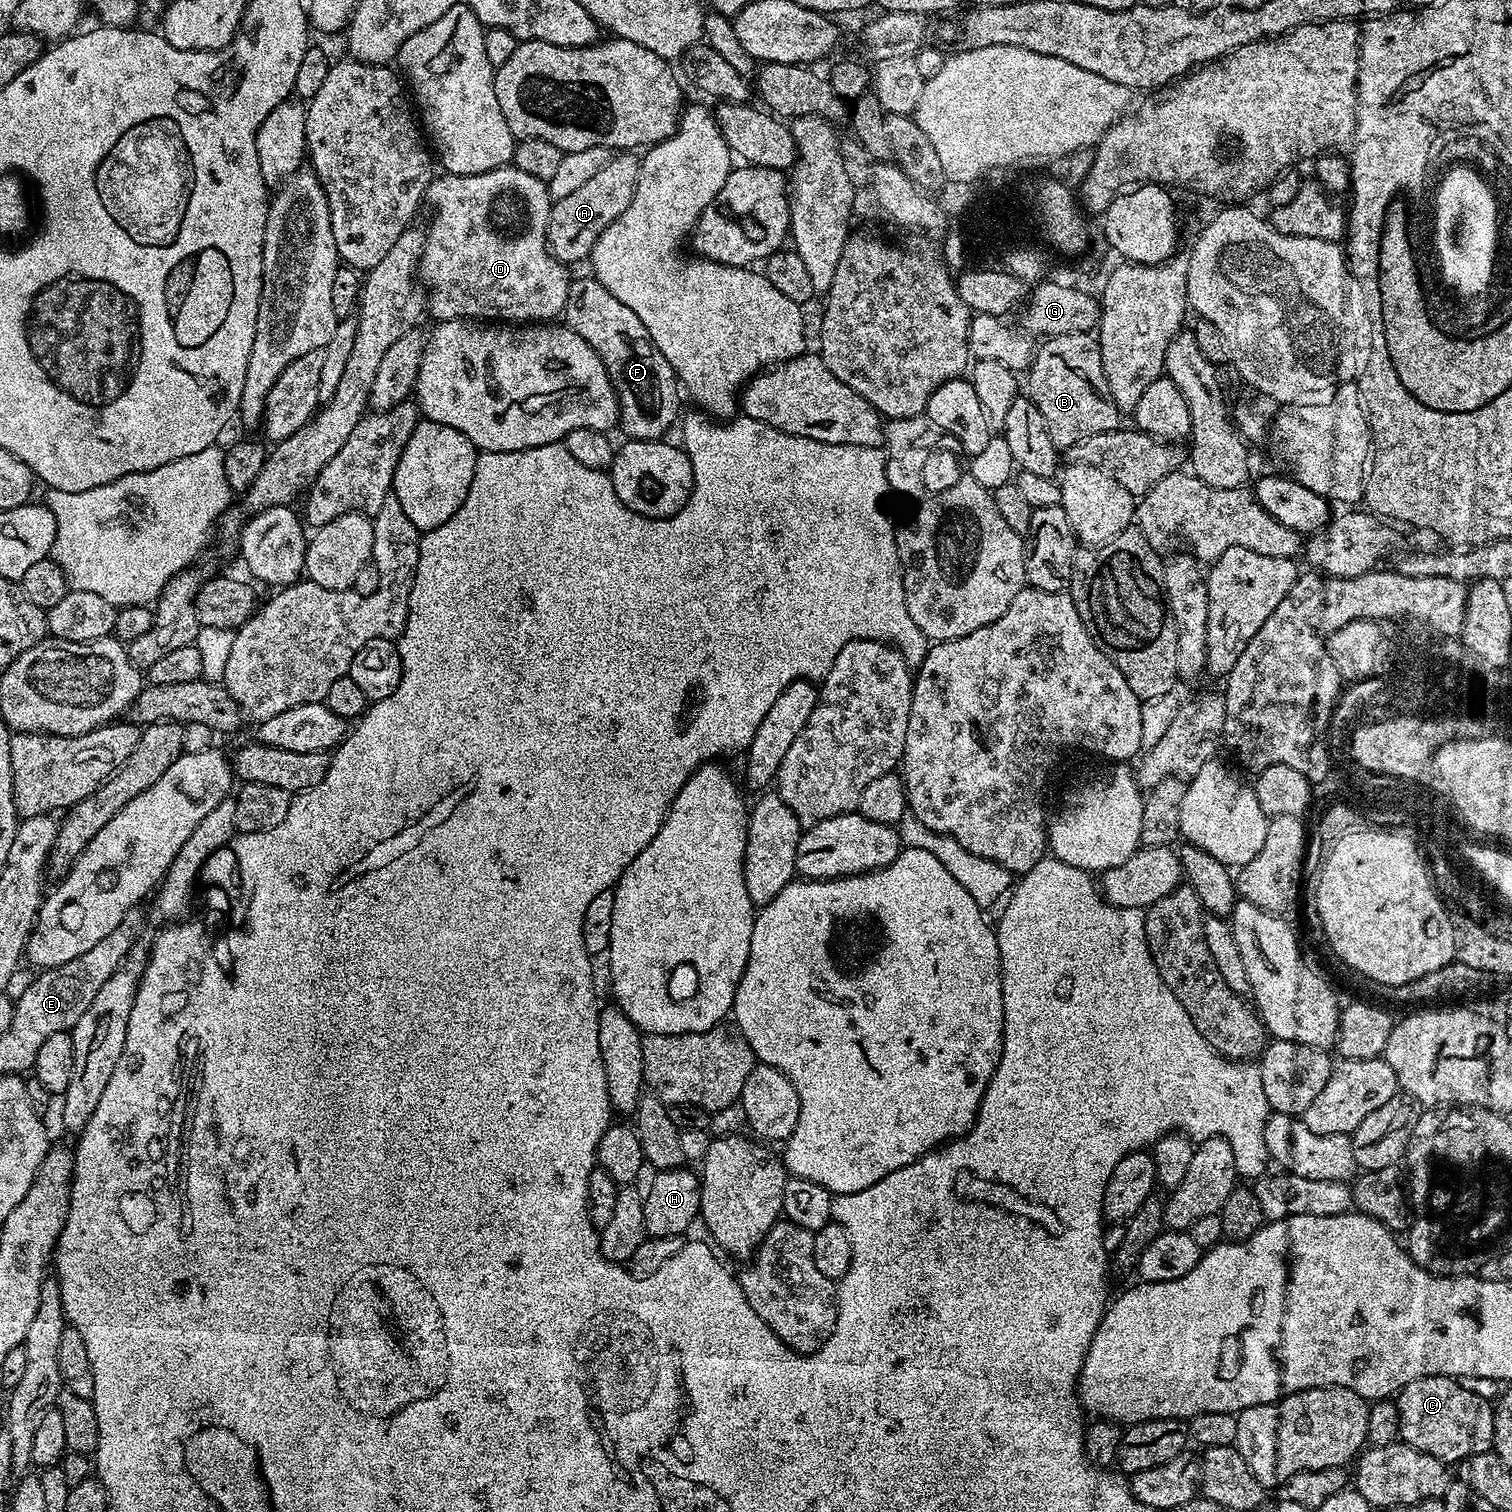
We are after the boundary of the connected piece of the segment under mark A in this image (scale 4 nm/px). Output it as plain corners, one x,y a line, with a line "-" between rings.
628,150
621,151
609,158
606,166
602,166
602,170
593,174
579,190
555,201
548,223
548,251
569,266
575,266
579,260
587,261
598,238
610,226
610,222
628,211
636,193
641,167
642,160
639,155

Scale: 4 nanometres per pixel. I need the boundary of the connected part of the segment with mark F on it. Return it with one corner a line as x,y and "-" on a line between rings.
585,274
581,280
573,279
568,286
566,294
566,304
562,313
563,323
578,338
582,338
596,351
602,366
606,366
608,381
614,386
616,397
620,403
620,419
618,421
619,431
624,431
625,437
634,440
658,440
667,437
667,432
671,430
672,423
681,415
680,396
682,388
676,378
676,371
666,362
662,350
654,346
646,326
642,326
642,318
630,310
630,306
618,302
602,282
598,282
595,276

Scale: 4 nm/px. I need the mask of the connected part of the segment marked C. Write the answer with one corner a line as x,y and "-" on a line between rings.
1423,1376
1410,1382
1395,1397
1400,1423
1399,1439
1449,1466
1468,1456
1492,1451
1494,1408
1487,1395
1479,1396
1451,1376

